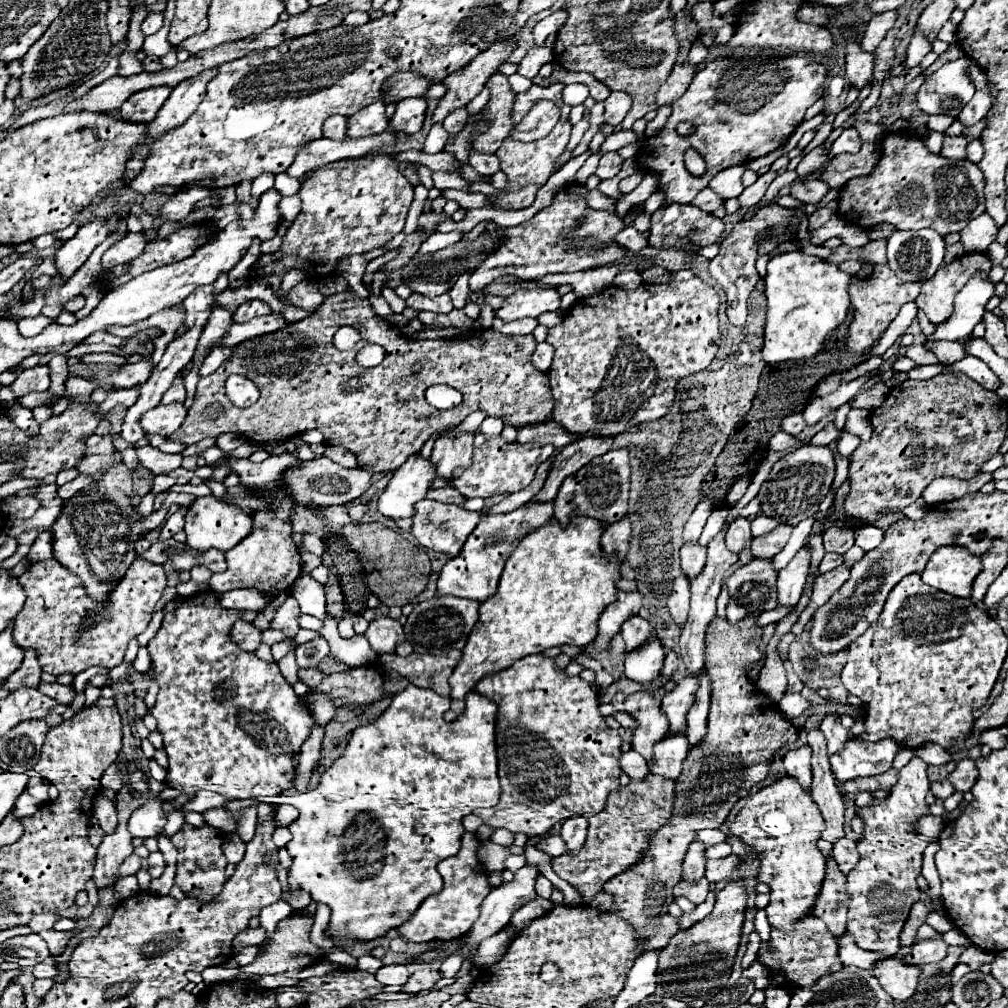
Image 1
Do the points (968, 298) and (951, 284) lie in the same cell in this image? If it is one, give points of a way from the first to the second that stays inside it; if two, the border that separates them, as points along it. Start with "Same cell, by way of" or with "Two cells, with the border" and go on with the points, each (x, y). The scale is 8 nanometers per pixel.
Two cells, with the border (936, 326), (949, 320), (954, 311), (957, 293), (963, 290), (969, 279), (972, 279), (978, 272), (985, 274)

